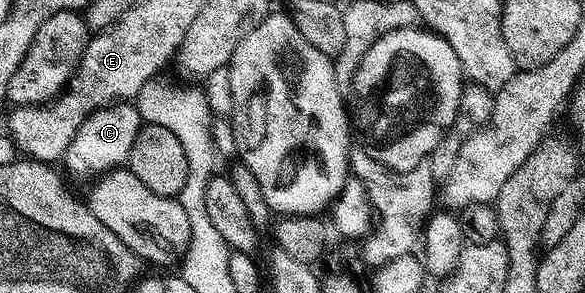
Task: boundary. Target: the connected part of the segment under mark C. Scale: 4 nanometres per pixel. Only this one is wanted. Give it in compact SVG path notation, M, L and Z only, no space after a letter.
M117 103L107 105L94 111L78 127L78 135L64 152L63 164L68 164L68 169L76 177L99 178L101 175L111 173L117 167L128 164L128 152L134 147L134 139L138 135L142 118L140 110L132 103Z

